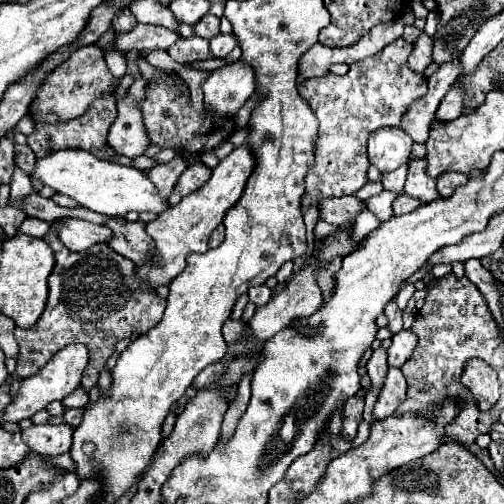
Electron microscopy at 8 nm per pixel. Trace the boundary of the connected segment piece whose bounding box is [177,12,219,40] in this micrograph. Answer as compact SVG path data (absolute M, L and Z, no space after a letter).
M205 14L205 18L201 18L201 22L197 22L197 24L193 24L193 26L185 26L183 22L179 22L177 24L179 28L179 34L183 36L183 38L189 38L189 36L201 36L201 38L213 38L213 36L217 36L219 34L219 18L217 16L213 16L213 14Z

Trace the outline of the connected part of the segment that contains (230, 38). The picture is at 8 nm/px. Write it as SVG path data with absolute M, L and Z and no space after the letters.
M219 34L217 38L211 40L211 50L217 58L225 58L235 46L237 46L235 34Z

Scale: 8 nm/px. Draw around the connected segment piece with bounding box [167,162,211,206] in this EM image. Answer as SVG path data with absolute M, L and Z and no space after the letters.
M191 164L187 166L187 170L179 176L177 180L177 186L173 188L173 194L167 198L167 202L173 206L173 204L179 204L179 200L195 190L199 190L211 176L211 168L207 168L205 164Z

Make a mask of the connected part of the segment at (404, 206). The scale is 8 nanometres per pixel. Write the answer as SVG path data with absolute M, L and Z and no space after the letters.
M401 194L401 196L393 202L393 214L395 214L395 216L409 214L409 212L413 212L413 210L419 208L419 206L421 206L421 202L417 202L415 198L411 198L411 196L407 196L407 194Z

